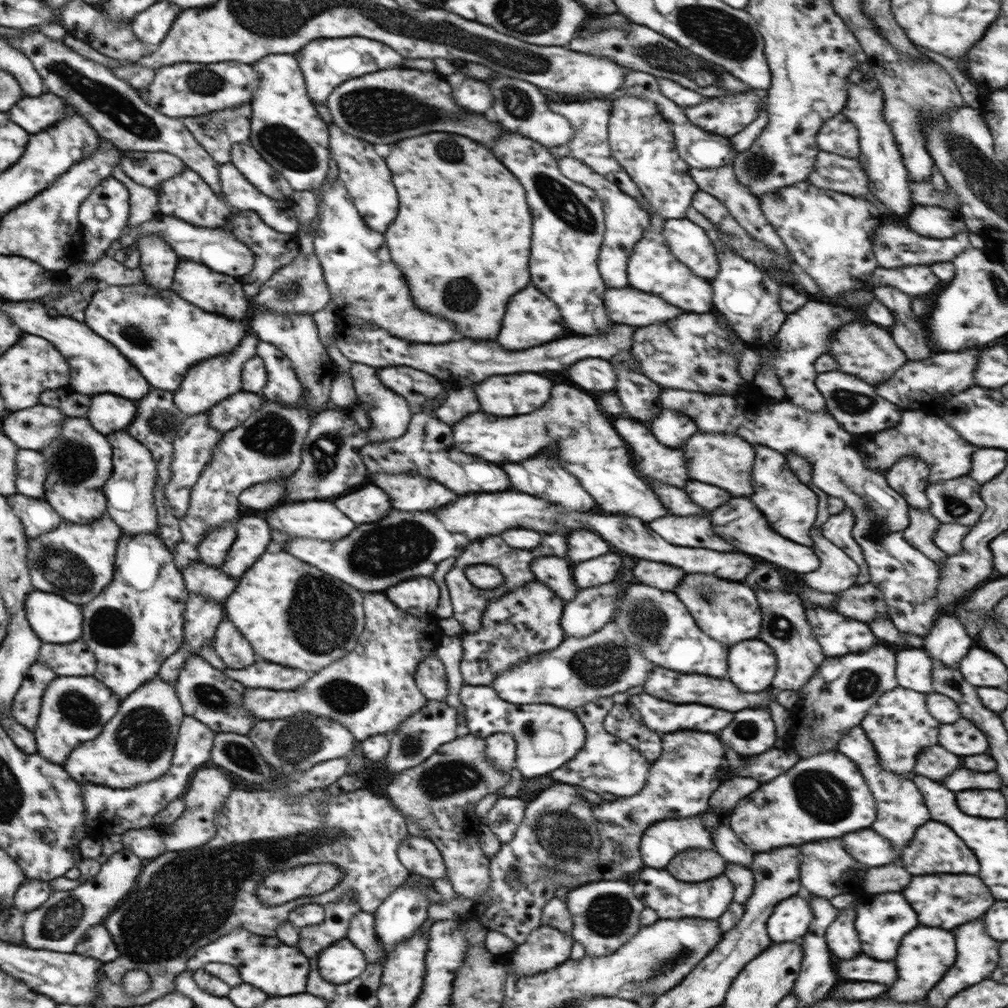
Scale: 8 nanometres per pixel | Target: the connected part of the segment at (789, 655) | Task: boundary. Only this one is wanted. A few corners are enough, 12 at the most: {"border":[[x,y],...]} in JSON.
{"border":[[756,590],[760,640],[780,690],[799,691],[827,657],[802,600]]}

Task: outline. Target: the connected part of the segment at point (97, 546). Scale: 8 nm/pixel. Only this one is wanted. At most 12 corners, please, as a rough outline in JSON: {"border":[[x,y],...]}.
{"border":[[62,520],[29,539],[36,590],[78,605],[114,578],[121,527]]}

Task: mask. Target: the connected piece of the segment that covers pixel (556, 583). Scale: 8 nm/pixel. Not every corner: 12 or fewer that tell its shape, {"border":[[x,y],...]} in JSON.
{"border":[[540,556],[532,562],[536,579],[560,600],[576,597],[570,564],[564,558]]}

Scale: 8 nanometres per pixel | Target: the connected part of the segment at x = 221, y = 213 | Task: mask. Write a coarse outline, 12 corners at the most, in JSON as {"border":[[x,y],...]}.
{"border":[[190,168],[158,186],[159,214],[220,228],[230,207]]}

